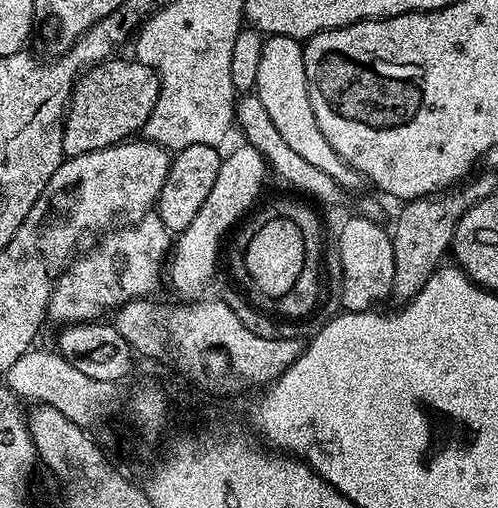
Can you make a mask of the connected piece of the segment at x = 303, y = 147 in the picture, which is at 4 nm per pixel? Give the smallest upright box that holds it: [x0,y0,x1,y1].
[253,33,364,193]

